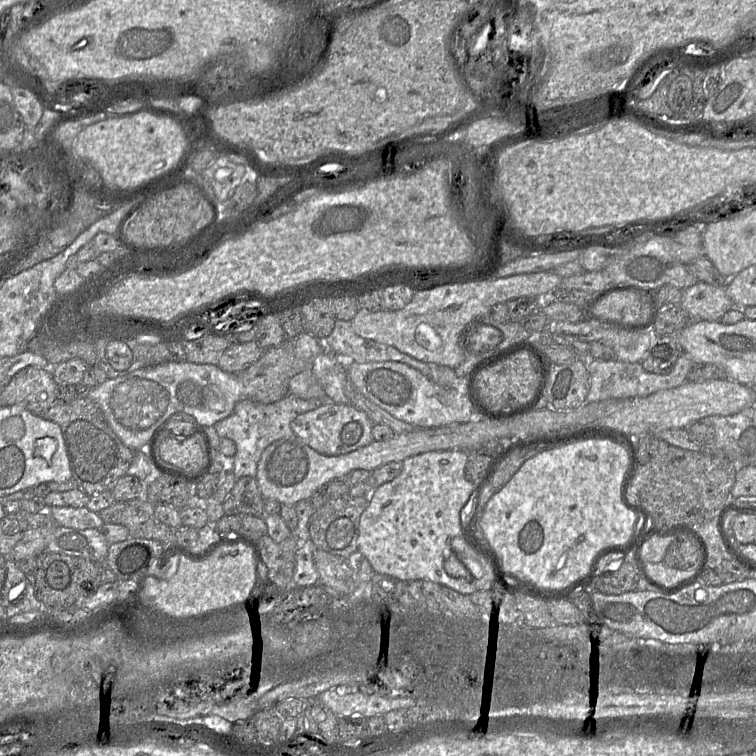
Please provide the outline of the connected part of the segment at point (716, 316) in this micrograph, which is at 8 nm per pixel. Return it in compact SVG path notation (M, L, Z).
M697 282L683 291L679 306L690 318L709 322L720 321L722 316L733 307L725 287Z

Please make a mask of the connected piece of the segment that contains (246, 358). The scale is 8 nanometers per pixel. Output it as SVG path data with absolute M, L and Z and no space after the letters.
M256 342L242 344L232 343L219 357L217 366L230 374L239 374L243 369L256 362L263 354L264 349Z

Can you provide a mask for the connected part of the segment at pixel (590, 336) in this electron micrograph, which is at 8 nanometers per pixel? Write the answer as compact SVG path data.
M550 320L548 331L573 335L586 342L600 342L610 347L614 359L626 363L641 363L651 346L652 330L620 330L598 323L576 323Z

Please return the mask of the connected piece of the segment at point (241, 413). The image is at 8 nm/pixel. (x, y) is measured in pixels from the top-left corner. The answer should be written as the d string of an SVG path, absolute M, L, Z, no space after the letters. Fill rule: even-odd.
M289 393L281 400L270 404L263 404L251 398L240 399L235 404L233 412L214 425L220 438L229 438L236 444L236 453L232 460L224 461L230 464L236 479L244 476L255 477L257 464L264 449L277 440L296 436L290 426L292 420L320 405L322 401L318 399L302 399Z

